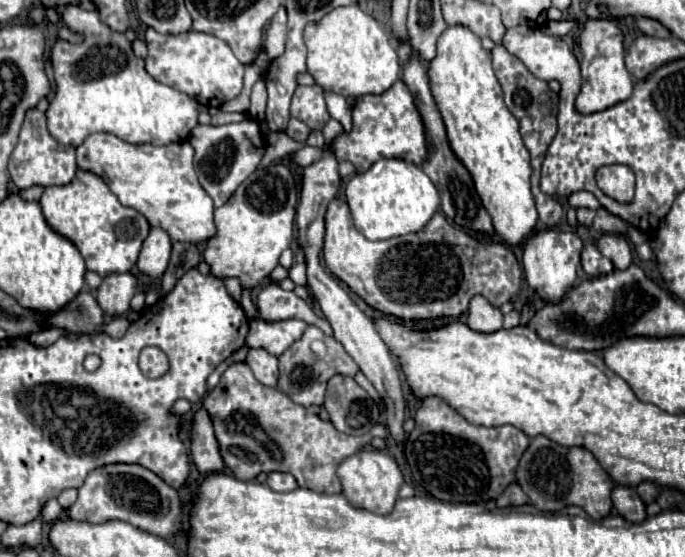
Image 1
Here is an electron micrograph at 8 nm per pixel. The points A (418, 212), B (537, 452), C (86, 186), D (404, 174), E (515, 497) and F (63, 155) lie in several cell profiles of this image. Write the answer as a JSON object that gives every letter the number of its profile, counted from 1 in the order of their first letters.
{"A":1,"B":2,"C":3,"D":1,"E":4,"F":5}

